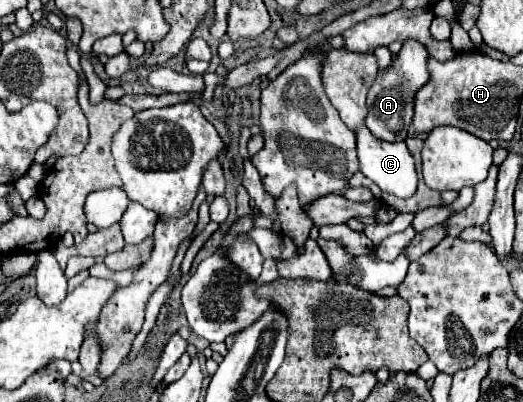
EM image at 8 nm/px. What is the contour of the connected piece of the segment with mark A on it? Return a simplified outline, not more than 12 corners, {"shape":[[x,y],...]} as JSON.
{"shape":[[403,41],[367,95],[365,125],[405,141],[431,53]]}

